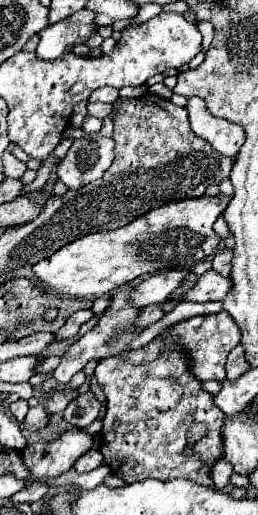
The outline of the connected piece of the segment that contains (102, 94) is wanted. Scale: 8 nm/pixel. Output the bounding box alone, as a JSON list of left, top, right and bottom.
[88,86,118,102]

